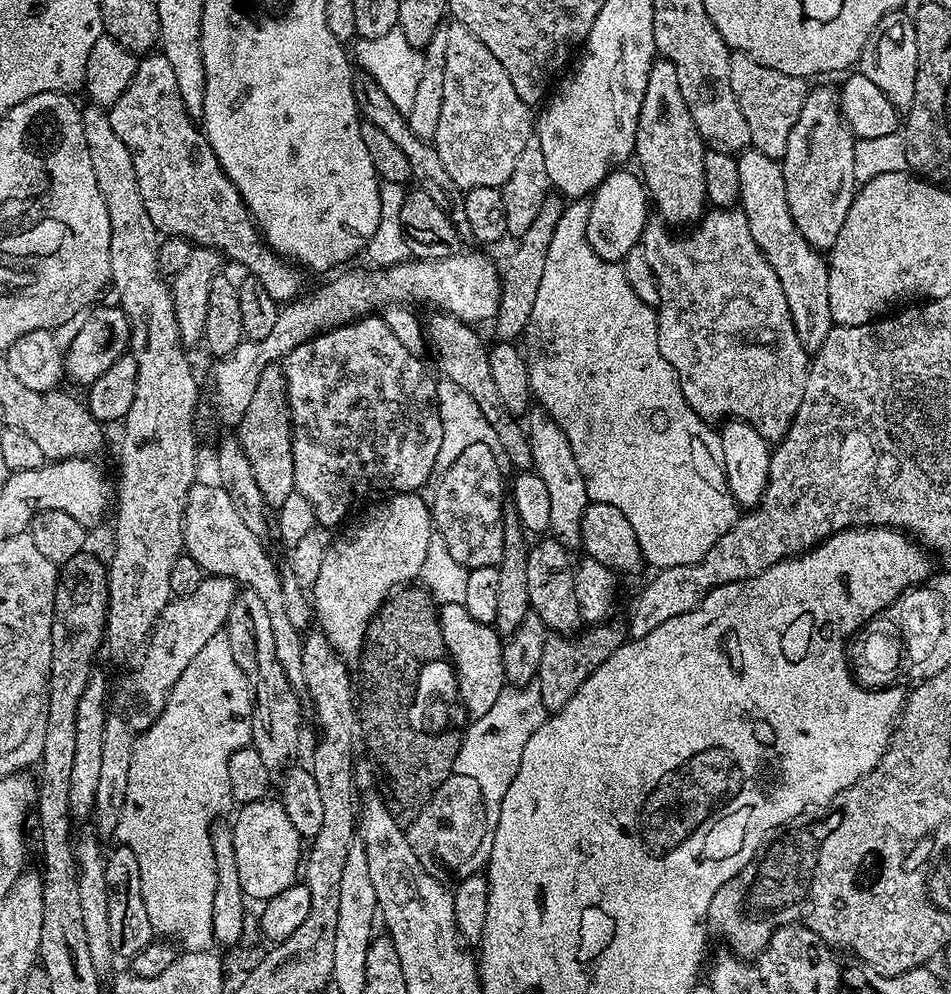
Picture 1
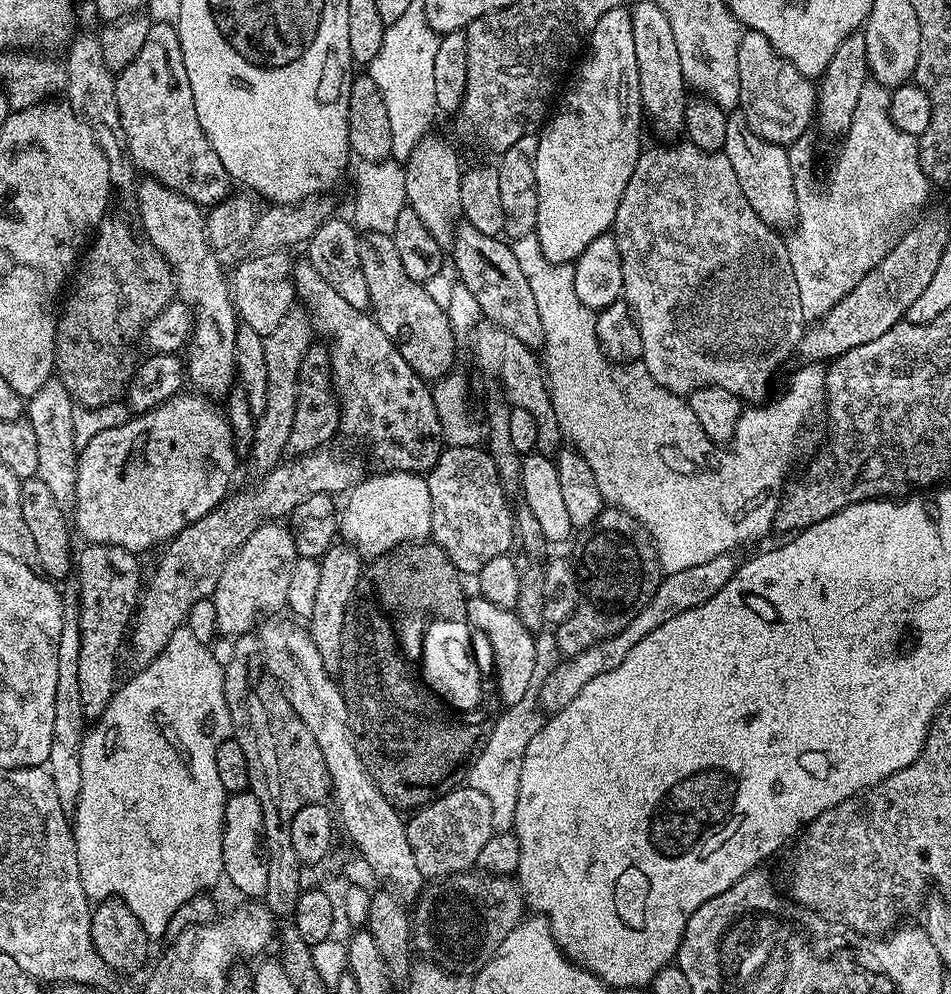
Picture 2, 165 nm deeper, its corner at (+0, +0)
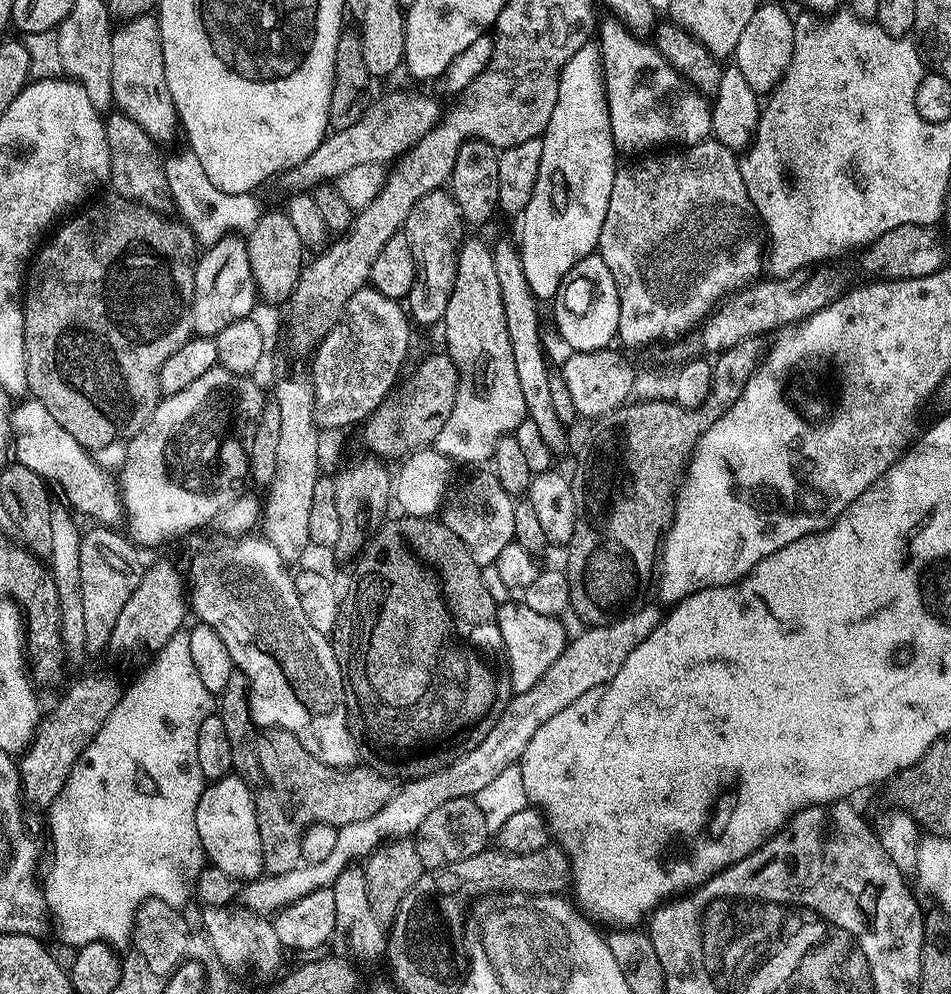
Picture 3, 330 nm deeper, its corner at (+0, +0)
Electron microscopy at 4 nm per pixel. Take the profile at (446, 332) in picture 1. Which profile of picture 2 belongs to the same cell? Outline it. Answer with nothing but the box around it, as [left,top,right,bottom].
[358,232,458,382]

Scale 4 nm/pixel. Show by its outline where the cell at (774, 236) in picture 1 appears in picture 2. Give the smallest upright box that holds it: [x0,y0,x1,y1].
[723,110,799,230]

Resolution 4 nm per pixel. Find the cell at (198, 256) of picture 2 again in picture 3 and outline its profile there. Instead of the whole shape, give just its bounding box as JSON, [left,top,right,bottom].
[104,110,173,214]

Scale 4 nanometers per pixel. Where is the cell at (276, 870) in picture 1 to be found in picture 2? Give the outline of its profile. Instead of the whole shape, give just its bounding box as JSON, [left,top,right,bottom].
[222,790,268,898]

